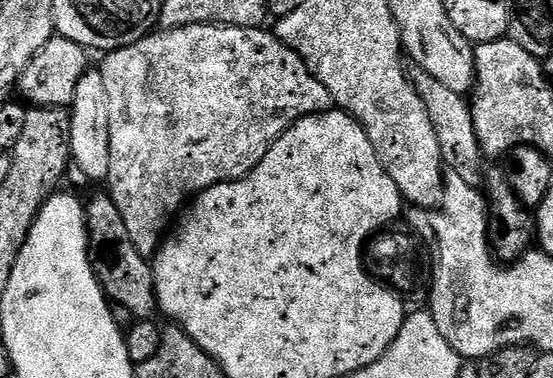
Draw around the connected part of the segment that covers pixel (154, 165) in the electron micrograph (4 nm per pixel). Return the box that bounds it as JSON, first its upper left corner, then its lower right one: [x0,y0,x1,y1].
[98,25,333,258]

